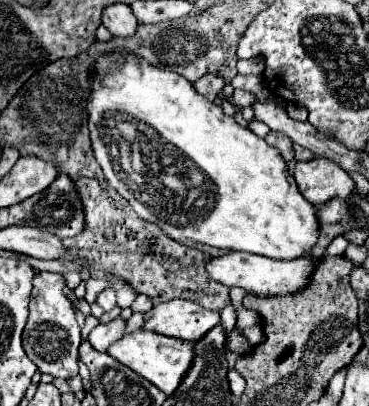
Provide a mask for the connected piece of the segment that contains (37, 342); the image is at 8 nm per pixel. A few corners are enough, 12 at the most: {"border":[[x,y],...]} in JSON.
{"border":[[32,279],[22,333],[40,373],[78,375],[80,327],[66,281]]}

